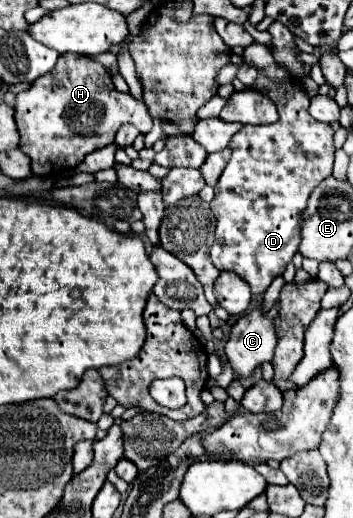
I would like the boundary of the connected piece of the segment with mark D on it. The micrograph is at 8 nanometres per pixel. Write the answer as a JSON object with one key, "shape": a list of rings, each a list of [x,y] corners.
{"shape":[[[273,23],[269,27],[269,33],[273,35],[273,57],[279,65],[287,69],[291,79],[283,83],[273,83],[259,71],[257,85],[267,87],[263,91],[273,99],[273,103],[279,109],[279,121],[271,125],[244,125],[239,133],[235,133],[229,141],[231,159],[215,185],[215,199],[211,201],[211,211],[217,219],[217,231],[215,231],[215,243],[211,245],[211,261],[219,271],[231,271],[239,275],[253,293],[255,303],[263,299],[265,289],[271,285],[271,281],[287,269],[293,255],[299,249],[299,227],[303,221],[303,211],[307,207],[307,199],[311,191],[331,175],[333,169],[333,129],[327,123],[315,121],[307,109],[309,109],[309,95],[303,89],[303,63],[297,59],[297,47],[293,43],[293,33],[283,27],[281,23]]]}

